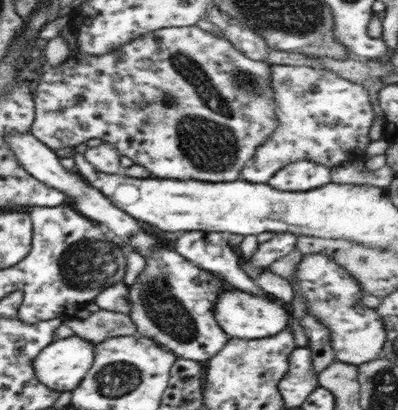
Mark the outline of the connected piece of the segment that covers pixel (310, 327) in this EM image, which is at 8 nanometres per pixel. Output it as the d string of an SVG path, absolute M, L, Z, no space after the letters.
M306 314L300 319L308 339L306 345L312 353L312 364L316 375L336 360L334 349L331 345L330 329L313 314Z

